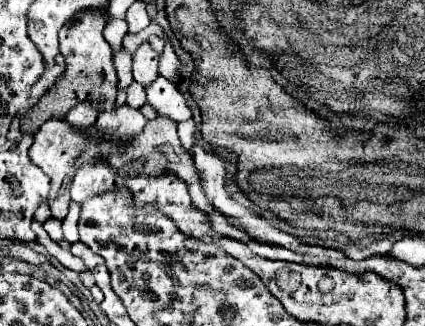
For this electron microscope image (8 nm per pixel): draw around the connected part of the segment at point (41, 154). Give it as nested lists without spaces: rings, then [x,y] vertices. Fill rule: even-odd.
[[[49,119],[41,125],[41,129],[35,133],[35,141],[29,149],[29,157],[33,159],[35,165],[39,165],[51,179],[51,191],[49,191],[49,207],[51,207],[51,215],[57,219],[65,219],[67,215],[67,207],[69,207],[69,183],[77,171],[79,165],[79,155],[87,155],[87,153],[95,153],[95,139],[99,139],[99,135],[89,135],[89,133],[81,133],[75,131],[71,123],[67,123],[65,119]]]

